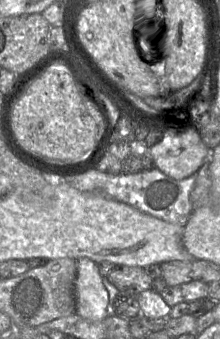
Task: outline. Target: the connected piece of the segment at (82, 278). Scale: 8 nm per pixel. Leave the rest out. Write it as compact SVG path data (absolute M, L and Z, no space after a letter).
M89 258L77 259L75 280L76 313L90 321L103 321L107 317L109 295L96 262Z

